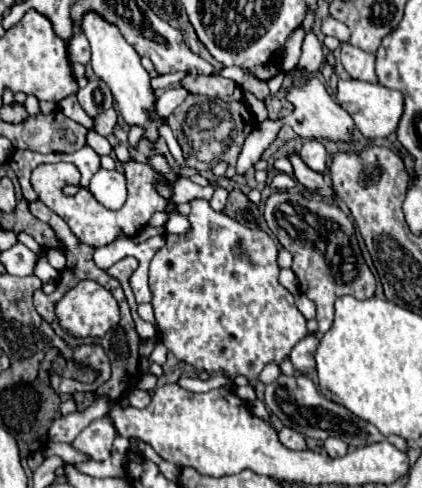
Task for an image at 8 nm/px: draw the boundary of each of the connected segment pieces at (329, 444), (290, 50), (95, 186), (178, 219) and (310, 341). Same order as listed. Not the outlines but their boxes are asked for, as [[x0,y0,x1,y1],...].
[[325,438,347,458],[283,28,303,72],[89,168,127,210],[165,204,189,234],[291,334,319,372]]

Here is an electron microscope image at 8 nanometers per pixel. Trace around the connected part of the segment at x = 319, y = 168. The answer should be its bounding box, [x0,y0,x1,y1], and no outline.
[299,140,327,172]

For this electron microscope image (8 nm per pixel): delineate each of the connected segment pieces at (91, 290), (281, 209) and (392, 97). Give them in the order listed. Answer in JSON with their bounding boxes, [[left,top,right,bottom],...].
[[55,282,119,338],[265,190,375,332],[335,78,403,140]]

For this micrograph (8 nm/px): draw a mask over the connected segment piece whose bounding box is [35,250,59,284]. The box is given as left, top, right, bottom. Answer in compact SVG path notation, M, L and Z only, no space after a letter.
M41 250L41 254L37 254L37 264L35 264L35 274L43 280L43 282L51 282L55 284L59 280L57 270L51 268L51 264L47 262L47 252Z

